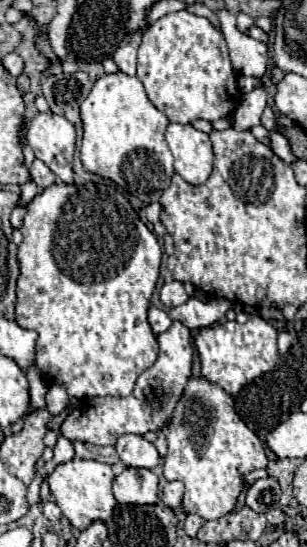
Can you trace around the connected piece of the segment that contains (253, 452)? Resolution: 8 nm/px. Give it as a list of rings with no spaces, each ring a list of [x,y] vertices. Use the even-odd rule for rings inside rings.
[[[191,376],[185,390],[183,390],[183,396],[177,400],[177,406],[173,410],[173,418],[169,420],[167,454],[163,456],[165,480],[181,480],[185,484],[185,500],[183,500],[185,512],[199,514],[205,520],[215,520],[215,518],[221,518],[221,516],[233,512],[235,502],[245,486],[245,482],[243,482],[245,474],[249,474],[251,470],[257,470],[257,468],[267,468],[267,462],[269,460],[265,456],[263,442],[259,440],[259,436],[255,432],[251,432],[247,428],[247,424],[235,412],[233,396],[225,394],[225,390],[221,390],[221,386],[213,386],[213,382],[209,382],[203,376],[199,376],[199,378]],[[187,412],[205,412],[205,414],[203,414],[203,420],[199,420],[199,416],[197,416],[189,424]]]

